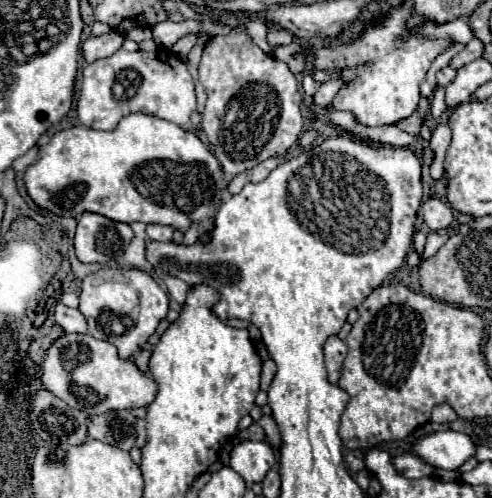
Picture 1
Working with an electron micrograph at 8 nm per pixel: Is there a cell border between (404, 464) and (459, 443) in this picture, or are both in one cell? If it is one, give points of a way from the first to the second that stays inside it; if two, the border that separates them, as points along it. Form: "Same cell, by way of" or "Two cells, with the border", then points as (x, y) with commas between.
Two cells, with the border (411, 451), (415, 453), (415, 457), (420, 457), (424, 462), (427, 462), (427, 465), (432, 465), (436, 468)

